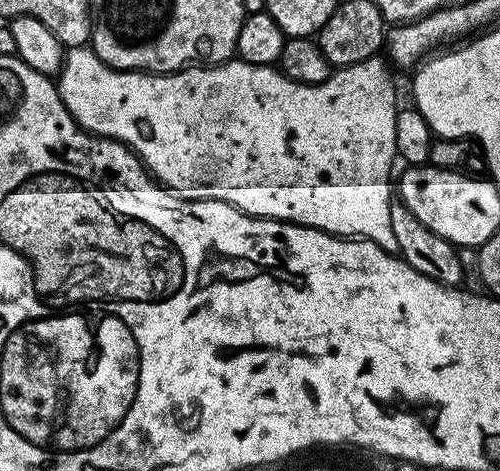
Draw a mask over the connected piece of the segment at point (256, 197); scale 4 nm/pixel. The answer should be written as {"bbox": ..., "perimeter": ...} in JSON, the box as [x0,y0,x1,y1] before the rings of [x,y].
{"bbox":[58,47,398,254],"perimeter":[[[72,47],[64,54],[64,63],[58,74],[58,88],[62,103],[68,108],[70,115],[82,128],[87,129],[89,133],[96,134],[98,137],[111,137],[112,140],[120,141],[123,145],[127,145],[144,162],[145,169],[152,174],[155,180],[159,181],[165,189],[179,193],[181,197],[187,197],[190,201],[221,201],[222,203],[230,203],[236,209],[240,209],[243,213],[249,213],[252,217],[273,217],[276,221],[293,221],[295,225],[305,225],[323,233],[332,233],[335,237],[372,241],[378,247],[385,249],[387,253],[398,254],[398,239],[394,236],[394,230],[390,228],[390,207],[394,203],[394,185],[393,182],[392,185],[388,182],[388,176],[392,173],[392,161],[395,162],[397,160],[396,144],[394,143],[394,119],[396,118],[398,102],[396,102],[396,85],[392,82],[392,77],[388,74],[388,69],[390,70],[389,62],[383,56],[377,55],[370,59],[362,59],[362,63],[345,65],[337,68],[335,71],[329,72],[327,79],[322,83],[318,83],[317,85],[303,85],[301,81],[291,81],[285,73],[280,72],[279,68],[270,65],[246,63],[239,59],[229,59],[223,63],[212,63],[207,67],[185,67],[177,69],[175,73],[141,73],[130,69],[110,68],[106,63],[102,63],[102,59],[98,59],[98,55],[91,47]]]}

